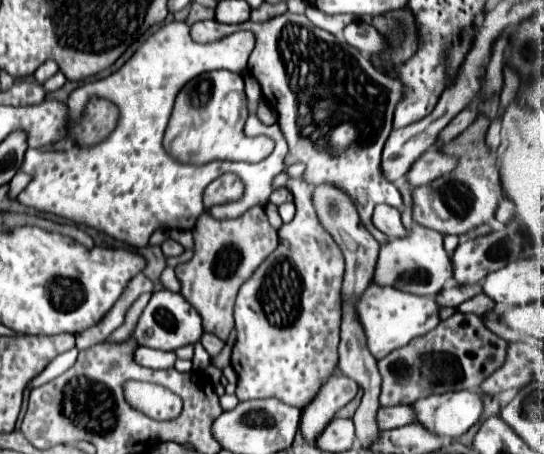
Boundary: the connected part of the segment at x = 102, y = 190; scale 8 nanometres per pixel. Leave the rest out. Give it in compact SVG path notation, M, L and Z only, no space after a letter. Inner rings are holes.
M168 23L164 27L160 27L154 35L150 35L138 49L136 53L112 75L108 75L106 79L100 81L92 81L86 83L78 89L74 89L70 93L72 97L72 117L76 117L78 113L84 111L86 105L86 97L90 95L98 95L98 97L106 97L112 103L118 105L120 109L120 119L118 119L118 127L112 131L112 135L102 141L100 145L94 145L90 149L78 149L76 145L68 143L68 141L59 141L55 145L51 145L40 149L28 149L24 163L20 167L20 171L32 175L34 181L30 181L26 185L26 189L18 195L18 201L34 207L38 211L50 211L56 213L60 217L68 217L76 223L84 223L90 225L98 231L108 233L110 237L124 241L132 247L146 247L150 235L154 233L154 229L158 229L160 225L166 225L168 229L192 229L198 215L205 211L202 205L202 195L204 189L208 187L208 183L212 183L214 179L218 179L224 173L238 173L242 183L244 183L244 195L238 201L239 203L231 203L234 209L221 208L214 206L208 212L216 219L237 218L248 211L254 205L266 205L268 197L274 191L274 179L286 171L286 155L288 155L288 143L284 139L284 135L280 135L280 127L276 125L264 125L258 115L256 115L256 105L248 107L248 119L244 125L244 133L248 137L258 137L258 135L266 135L274 141L274 151L260 163L232 163L232 161L210 161L204 165L188 165L188 163L180 163L176 161L164 147L162 147L162 137L164 137L164 129L174 105L174 99L178 95L178 91L184 87L186 81L194 79L196 75L204 73L204 71L212 71L212 69L230 69L234 73L246 73L246 61L248 55L254 49L254 35L250 31L238 31L232 33L228 37L222 37L218 41L210 41L210 43L198 43L192 39L190 35L190 27L186 23Z

